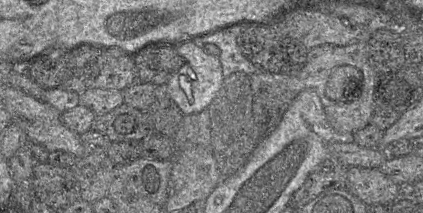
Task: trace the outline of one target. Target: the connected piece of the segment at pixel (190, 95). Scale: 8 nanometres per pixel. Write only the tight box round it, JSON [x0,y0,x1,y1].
[167,43,224,116]

